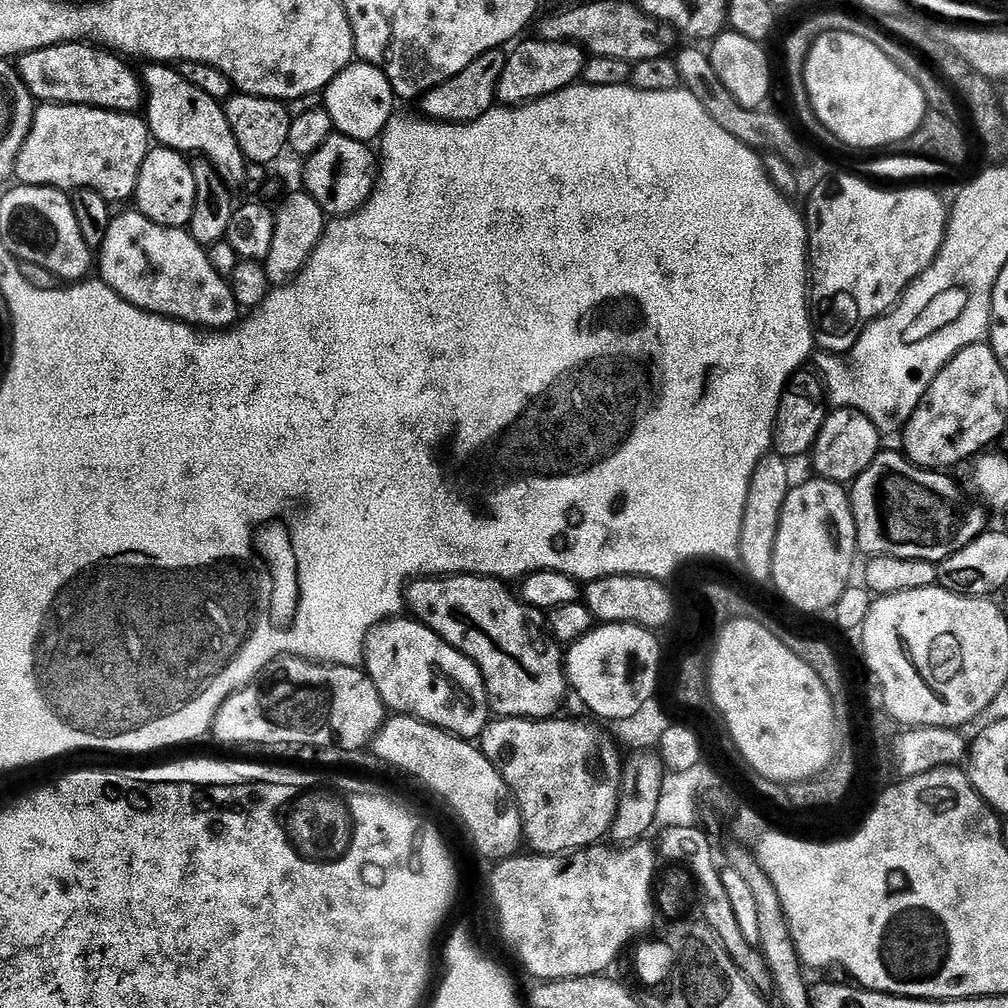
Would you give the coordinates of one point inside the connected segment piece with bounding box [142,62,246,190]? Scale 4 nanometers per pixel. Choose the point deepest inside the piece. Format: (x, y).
(179, 116)

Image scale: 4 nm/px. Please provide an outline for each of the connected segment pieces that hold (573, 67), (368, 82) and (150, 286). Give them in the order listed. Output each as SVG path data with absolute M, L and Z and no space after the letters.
M539 38L519 44L511 49L512 53L510 51L507 53L504 69L498 78L496 99L501 105L519 106L529 100L540 100L543 96L549 96L577 83L584 71L586 53L576 44L564 44L560 40Z
M353 62L339 72L324 89L322 99L322 107L332 119L333 129L339 135L365 142L383 136L394 116L392 107L398 104L398 97L386 76L374 65L363 62Z
M135 210L111 217L105 241L98 249L98 276L123 300L138 306L143 312L151 312L153 316L167 316L170 320L178 320L200 330L227 330L242 316L242 310L234 302L231 286L225 277L214 270L205 245L194 242L185 229L158 226Z

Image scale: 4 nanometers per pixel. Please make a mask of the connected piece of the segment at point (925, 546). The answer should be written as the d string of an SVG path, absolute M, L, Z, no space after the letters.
M882 450L874 458L874 462L870 462L870 466L866 470L862 470L862 474L857 480L851 481L850 499L852 502L852 513L854 514L854 522L856 523L856 546L861 553L865 552L865 557L873 556L893 556L894 558L914 558L915 560L931 560L939 562L945 560L950 554L954 554L958 550L962 550L962 546L966 546L975 536L980 535L982 525L980 525L980 516L976 512L971 512L966 505L960 501L960 488L951 480L951 475L945 474L940 470L929 470L920 468L913 464L907 456L899 451L888 452Z

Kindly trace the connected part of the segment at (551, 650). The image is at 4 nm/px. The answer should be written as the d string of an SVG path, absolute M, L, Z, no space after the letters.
M491 576L416 578L403 589L402 600L411 615L450 646L473 660L488 695L489 709L497 717L523 716L542 720L557 715L564 691L569 691L562 652L542 631L533 609L508 593L505 581Z

